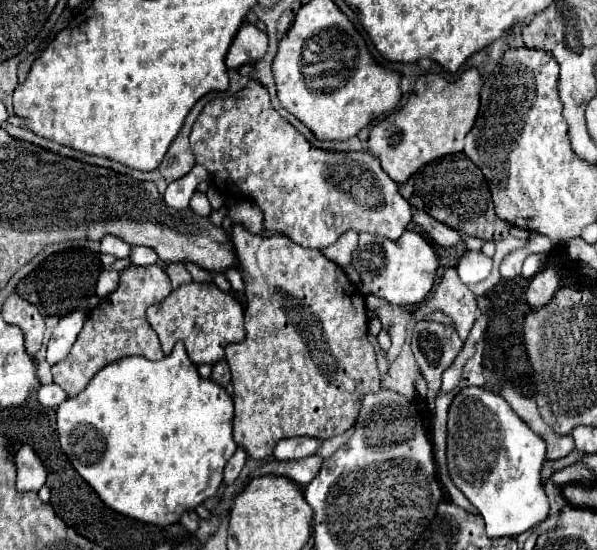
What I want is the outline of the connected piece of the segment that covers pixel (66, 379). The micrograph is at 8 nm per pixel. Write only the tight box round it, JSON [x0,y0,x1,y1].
[51,265,171,397]

